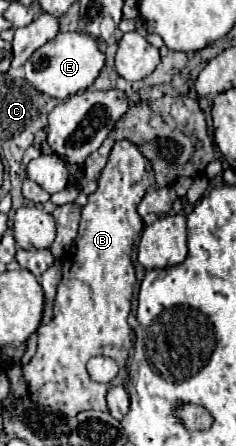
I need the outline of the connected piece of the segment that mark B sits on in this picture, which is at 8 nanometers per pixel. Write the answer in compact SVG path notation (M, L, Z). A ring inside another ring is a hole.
M118 140L112 146L110 158L100 172L98 188L94 194L88 196L88 204L82 208L82 220L78 228L78 236L74 240L74 254L70 254L72 262L64 264L62 280L56 288L54 300L54 316L48 324L40 324L38 328L38 350L32 360L22 366L24 380L28 384L28 396L36 404L44 406L58 406L68 416L74 416L82 410L102 410L106 412L106 392L112 386L118 386L126 380L126 358L132 348L132 328L128 326L128 314L132 304L132 290L136 284L136 272L132 264L132 246L134 240L140 236L144 222L136 212L146 190L154 186L154 170L150 162L142 156L142 152L128 140ZM92 356L110 356L118 362L120 372L110 384L94 382L86 372L86 362Z

